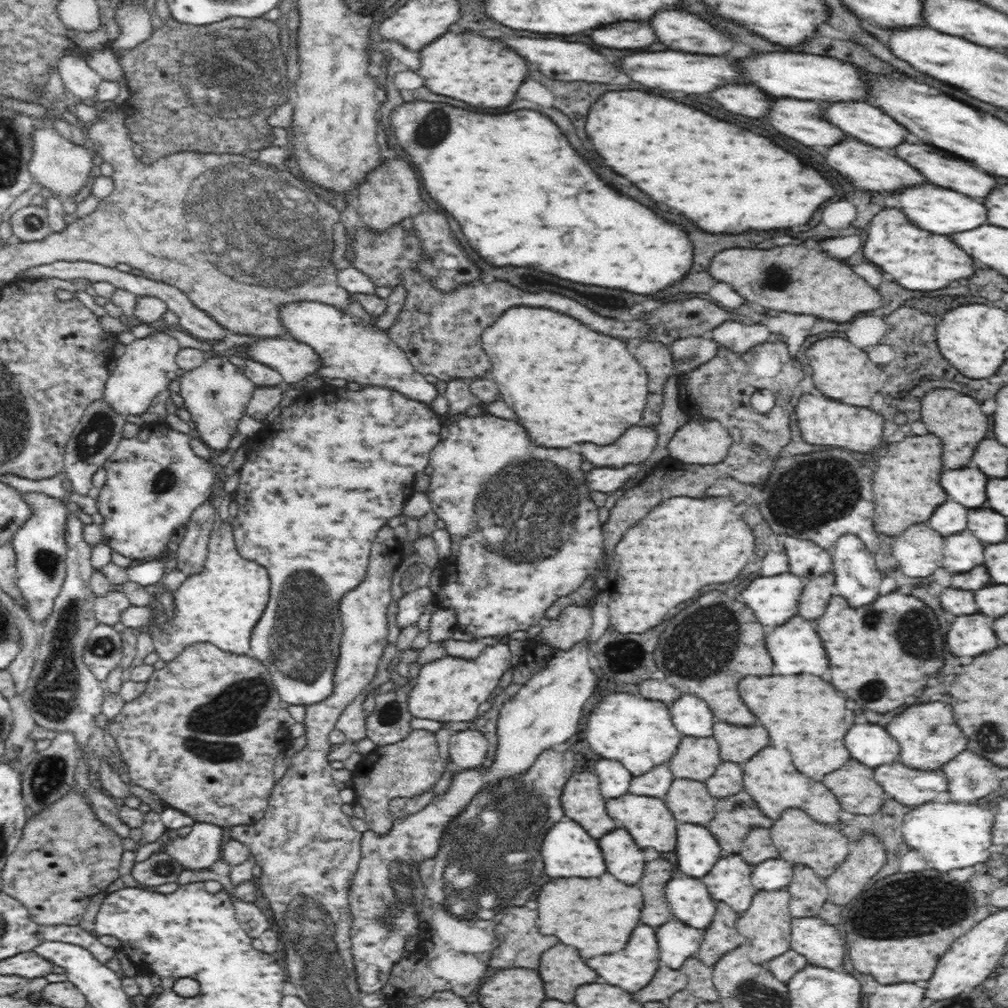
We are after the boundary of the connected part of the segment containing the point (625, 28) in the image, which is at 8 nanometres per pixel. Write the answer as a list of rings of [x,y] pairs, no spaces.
[[[624,22],[624,24],[610,24],[600,30],[592,30],[592,42],[604,48],[642,48],[648,46],[648,28],[638,22]]]

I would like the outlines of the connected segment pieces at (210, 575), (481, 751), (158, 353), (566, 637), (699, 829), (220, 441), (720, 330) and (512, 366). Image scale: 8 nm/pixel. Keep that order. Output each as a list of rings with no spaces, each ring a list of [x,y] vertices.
[[[230,521],[217,522],[207,545],[208,558],[202,572],[186,577],[174,592],[174,618],[149,632],[154,650],[166,663],[192,644],[212,642],[224,652],[250,653],[250,634],[270,600],[270,578],[264,565],[248,560],[236,548]]]
[[[466,729],[450,737],[449,758],[451,764],[458,766],[461,771],[472,771],[472,768],[482,766],[488,749],[488,740],[482,732]]]
[[[159,330],[148,337],[135,338],[126,344],[125,353],[116,359],[116,366],[105,382],[105,391],[102,394],[104,403],[121,416],[138,416],[146,412],[152,398],[168,389],[171,381],[168,374],[179,368],[175,360],[180,349],[176,339]]]
[[[567,606],[555,619],[542,624],[536,640],[556,649],[568,650],[587,638],[592,628],[592,612],[591,606]]]
[[[678,823],[676,828],[678,868],[688,876],[702,879],[725,854],[724,850],[706,826]]]
[[[214,354],[200,368],[188,370],[178,378],[179,394],[191,414],[194,435],[208,447],[225,450],[232,435],[238,432],[238,421],[245,415],[245,408],[258,387],[244,374],[243,369],[234,365],[227,354]]]
[[[742,320],[723,322],[713,328],[709,336],[720,347],[736,354],[746,354],[752,346],[774,339],[766,325]]]
[[[516,306],[504,311],[499,318],[496,318],[491,327],[482,332],[481,340],[482,348],[489,358],[489,377],[498,386],[498,392],[504,396],[504,402],[516,412],[518,422],[526,428],[526,432],[528,432],[528,436],[534,444],[544,446],[544,448],[568,448],[572,444],[582,444],[582,442],[612,444],[612,442],[616,443],[616,440],[624,432],[627,432],[630,426],[636,426],[640,422],[649,393],[647,372],[634,355],[630,356],[630,352],[622,340],[598,334],[592,328],[588,328],[586,324],[582,324],[582,322],[570,318],[570,316],[552,312],[548,308],[544,310],[544,308],[526,308],[526,306]]]

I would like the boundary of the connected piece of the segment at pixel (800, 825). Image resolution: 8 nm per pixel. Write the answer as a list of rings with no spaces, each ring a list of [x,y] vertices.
[[[788,812],[776,820],[776,828],[770,828],[773,845],[780,853],[779,858],[787,860],[793,865],[803,864],[811,868],[820,878],[826,879],[836,871],[846,860],[850,852],[850,841],[846,838],[837,824],[816,824],[808,820],[804,812]]]

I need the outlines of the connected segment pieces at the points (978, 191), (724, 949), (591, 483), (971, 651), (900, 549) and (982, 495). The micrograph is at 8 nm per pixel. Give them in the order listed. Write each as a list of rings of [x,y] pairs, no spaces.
[[[902,142],[894,148],[896,156],[904,162],[908,162],[912,168],[916,168],[920,174],[924,174],[924,178],[936,186],[942,186],[942,188],[950,188],[950,190],[958,190],[960,194],[966,194],[966,196],[984,196],[984,192],[988,192],[988,188],[992,188],[992,184],[996,184],[996,180],[984,172],[978,172],[976,168],[972,168],[966,160],[960,160],[960,158],[954,158],[946,152],[936,152],[936,148],[932,146],[926,146],[926,144],[908,144],[908,142]]]
[[[716,902],[716,905],[712,924],[704,930],[703,944],[694,956],[708,967],[716,965],[728,952],[748,943],[736,928],[738,913],[726,903]]]
[[[627,465],[622,469],[610,469],[608,467],[594,467],[585,474],[585,487],[589,492],[599,491],[611,494],[619,490],[628,479],[632,479],[640,471],[638,465]]]
[[[984,614],[958,616],[948,630],[948,648],[954,656],[978,656],[990,652],[1004,642],[992,630],[994,618]]]
[[[916,524],[906,528],[903,534],[893,537],[891,554],[900,563],[900,571],[910,578],[926,578],[942,566],[942,548],[944,537],[934,528],[926,524]]]
[[[978,468],[946,470],[944,476],[942,476],[942,484],[944,484],[944,490],[948,492],[948,496],[950,496],[954,502],[960,502],[960,504],[966,506],[966,508],[976,509],[982,508],[982,506],[988,506],[988,504],[984,504],[984,502],[986,502],[986,484],[988,484],[988,476],[982,474]]]

